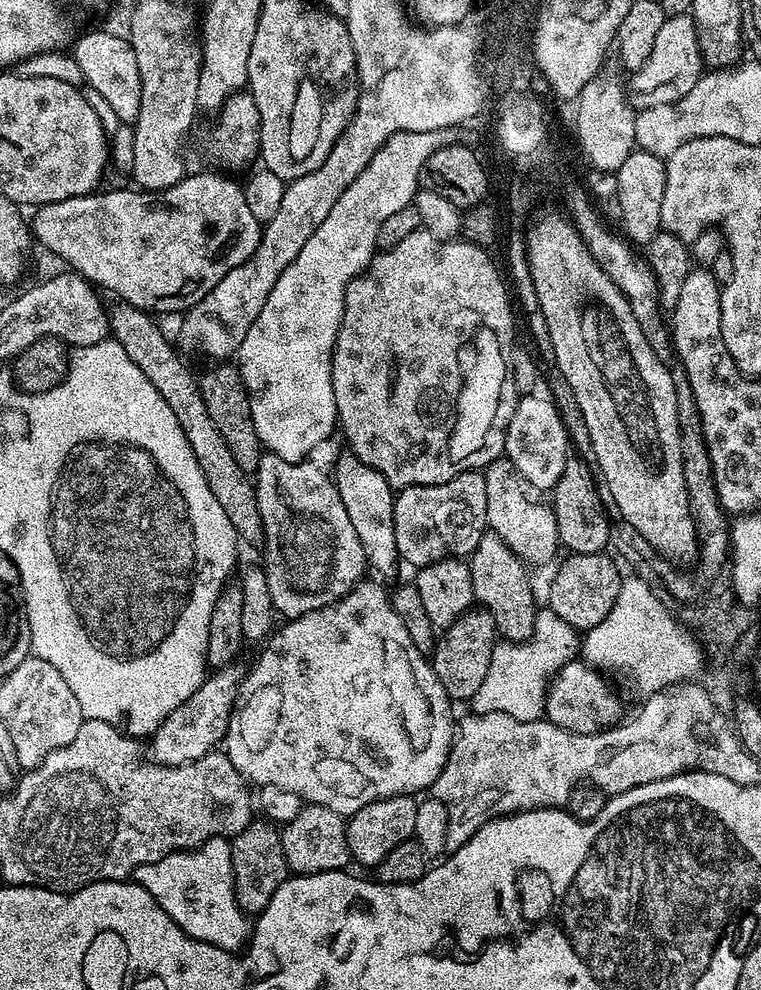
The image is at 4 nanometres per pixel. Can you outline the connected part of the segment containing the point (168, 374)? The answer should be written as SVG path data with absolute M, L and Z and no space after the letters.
M120 304L109 315L109 329L113 339L126 350L126 356L145 374L155 390L165 399L173 411L179 425L186 429L190 448L206 477L207 486L218 506L226 514L229 527L248 544L261 545L264 540L264 523L256 498L255 485L251 482L226 446L222 434L212 422L206 404L204 404L201 385L195 380L189 368L172 348L169 340L156 326L155 320L141 308L129 304Z

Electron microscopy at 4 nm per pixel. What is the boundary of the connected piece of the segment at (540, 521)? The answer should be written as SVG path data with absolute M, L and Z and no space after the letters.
M508 457L492 460L483 473L486 478L488 528L499 533L525 563L544 564L550 561L560 548L557 520L552 510L547 505L526 500L513 462Z

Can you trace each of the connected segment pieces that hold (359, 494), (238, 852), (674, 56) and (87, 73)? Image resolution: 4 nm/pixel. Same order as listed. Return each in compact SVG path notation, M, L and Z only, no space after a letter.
M345 454L337 462L334 479L336 489L340 491L342 506L346 506L346 514L350 514L354 534L358 534L367 567L384 576L390 575L398 565L394 538L394 490L388 485L386 478L378 474L378 470L366 466L366 462L351 454Z
M257 818L248 823L246 830L231 837L232 889L236 891L236 904L245 914L259 914L274 898L280 883L289 875L289 866L280 845L277 825Z
M691 15L670 16L664 19L658 36L654 38L654 48L648 56L643 57L641 64L644 65L633 74L628 90L626 88L627 95L640 108L673 104L690 94L690 90L694 90L702 75L702 53Z
M105 30L90 32L79 40L74 58L87 82L114 112L117 121L135 123L141 104L141 80L136 54L129 39L123 35L111 35Z

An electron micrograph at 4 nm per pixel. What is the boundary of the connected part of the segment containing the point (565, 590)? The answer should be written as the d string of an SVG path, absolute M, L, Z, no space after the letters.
M604 552L572 554L560 564L552 576L552 589L548 592L547 607L572 628L587 630L598 626L606 614L616 605L620 593L622 575L614 561Z

